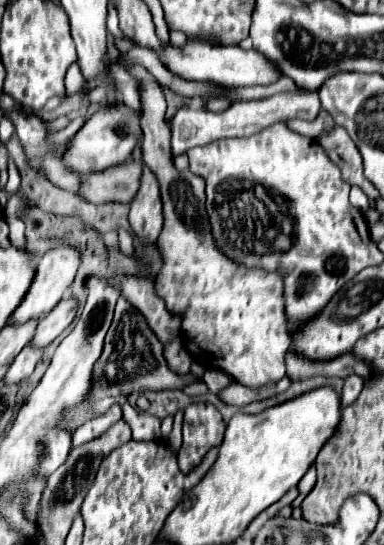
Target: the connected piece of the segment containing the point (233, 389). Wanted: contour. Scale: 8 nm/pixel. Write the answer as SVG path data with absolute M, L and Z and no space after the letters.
M282 378L280 382L274 382L270 386L262 386L262 388L248 388L248 386L242 386L238 382L232 382L228 388L224 388L222 392L218 392L218 398L228 404L228 406L246 406L250 402L256 402L256 400L264 400L264 398L270 398L270 396L276 396L276 394L282 394L286 392L286 388L290 386L290 378Z

